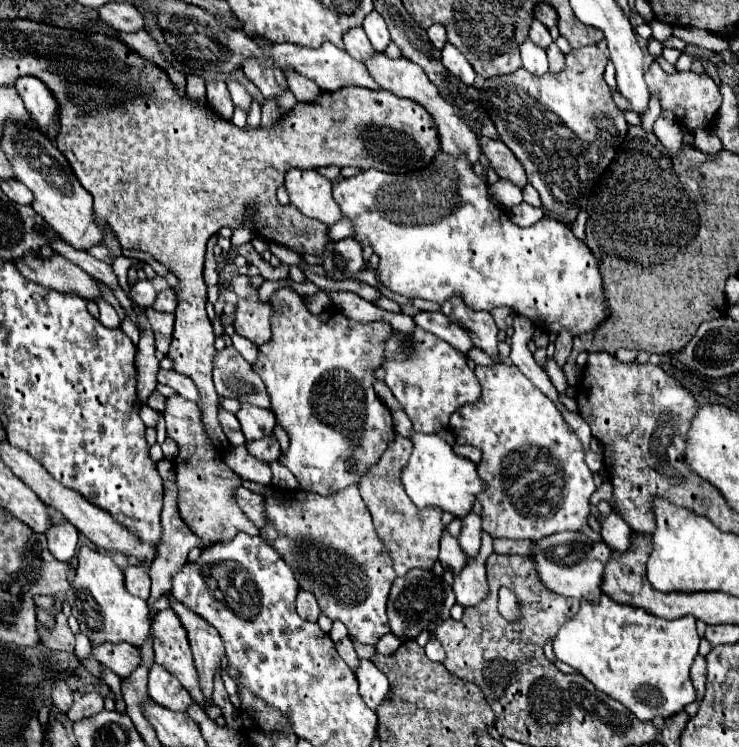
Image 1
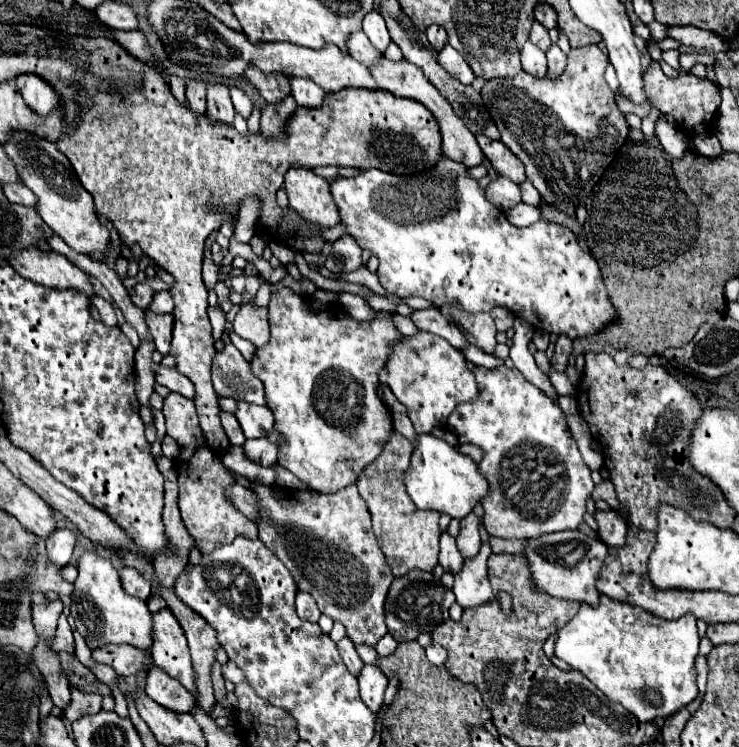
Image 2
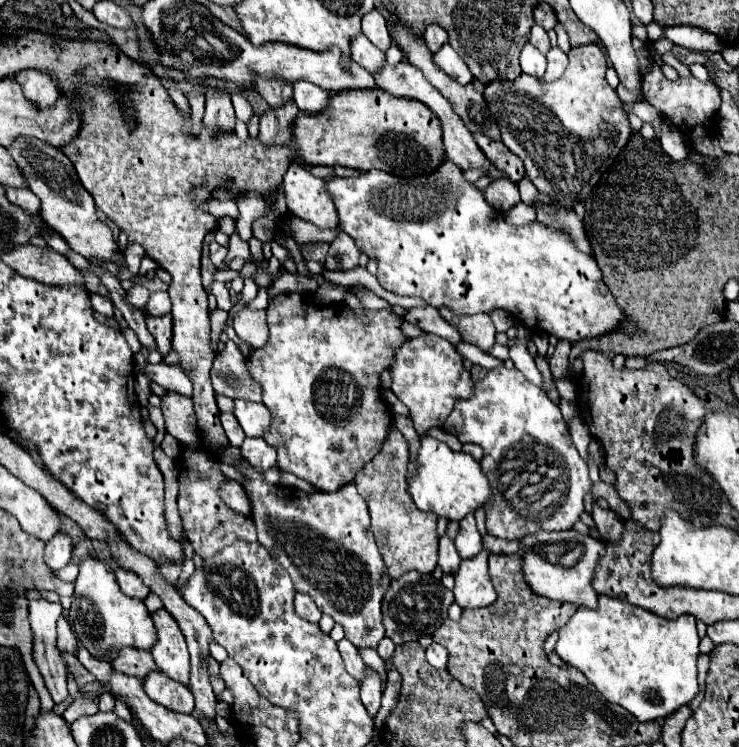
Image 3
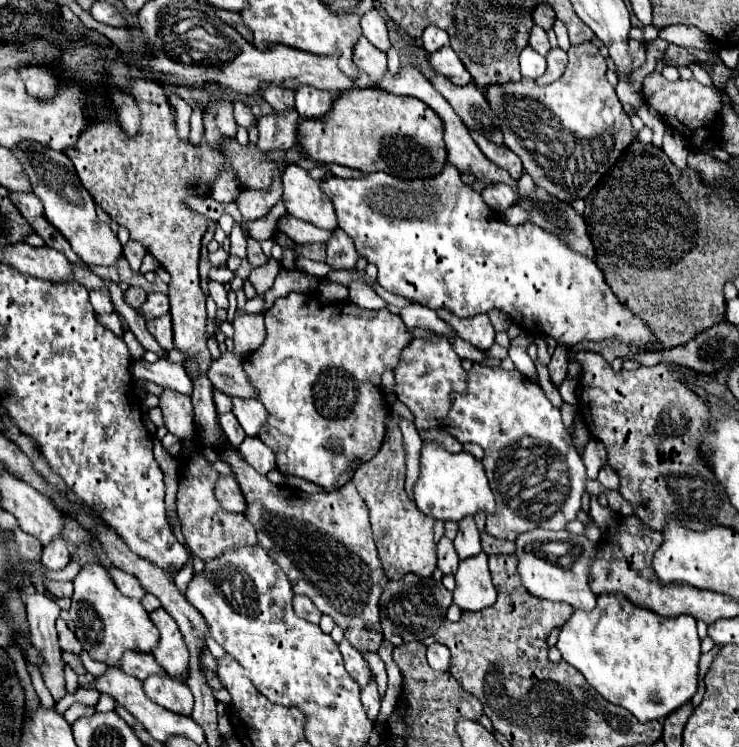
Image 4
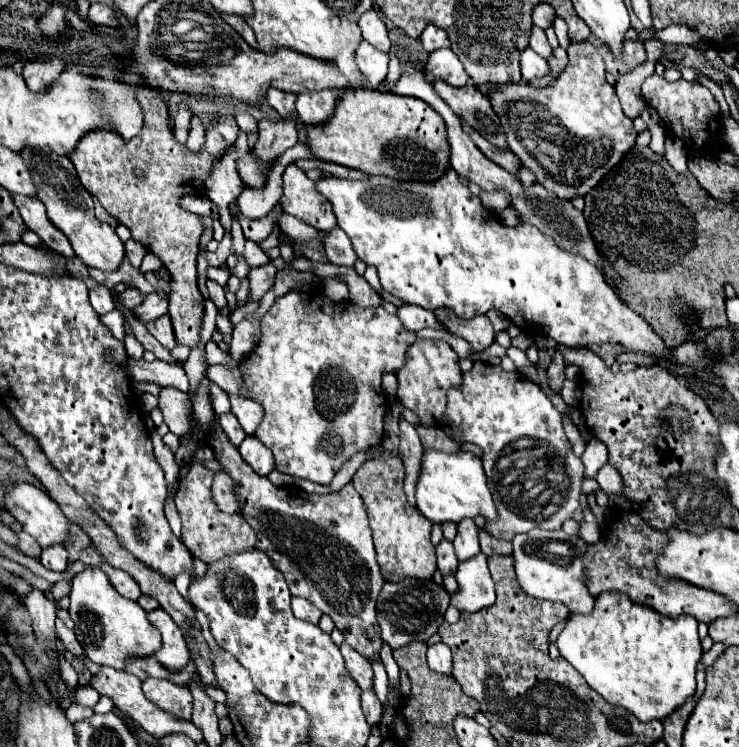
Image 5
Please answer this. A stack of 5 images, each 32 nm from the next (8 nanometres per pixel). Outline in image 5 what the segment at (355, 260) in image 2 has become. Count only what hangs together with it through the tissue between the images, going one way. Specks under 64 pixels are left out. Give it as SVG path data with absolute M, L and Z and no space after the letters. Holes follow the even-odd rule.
M334 228L326 234L324 250L326 250L328 262L336 266L354 266L354 262L358 260L352 242L340 228Z

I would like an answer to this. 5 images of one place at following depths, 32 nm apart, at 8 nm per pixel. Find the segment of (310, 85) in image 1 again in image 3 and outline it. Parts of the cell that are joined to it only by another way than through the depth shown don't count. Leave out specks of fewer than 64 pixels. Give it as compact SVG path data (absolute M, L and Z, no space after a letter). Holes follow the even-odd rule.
M296 80L292 84L292 88L294 88L294 102L298 104L300 110L318 112L318 110L322 110L326 106L328 92L324 92L316 84L310 84L306 80Z

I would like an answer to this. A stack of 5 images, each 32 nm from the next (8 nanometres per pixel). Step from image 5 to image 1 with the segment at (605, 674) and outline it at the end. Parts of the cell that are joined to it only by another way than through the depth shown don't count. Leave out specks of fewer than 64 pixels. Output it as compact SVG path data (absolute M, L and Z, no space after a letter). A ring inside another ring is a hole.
M602 596L598 604L588 600L580 600L580 610L574 618L570 618L556 634L552 646L558 660L576 668L582 676L586 676L600 692L620 700L634 716L640 720L654 718L670 718L678 714L686 704L696 700L696 690L690 680L690 666L694 656L698 654L700 636L696 632L696 618L684 616L678 620L656 618L650 612L620 604L610 596Z

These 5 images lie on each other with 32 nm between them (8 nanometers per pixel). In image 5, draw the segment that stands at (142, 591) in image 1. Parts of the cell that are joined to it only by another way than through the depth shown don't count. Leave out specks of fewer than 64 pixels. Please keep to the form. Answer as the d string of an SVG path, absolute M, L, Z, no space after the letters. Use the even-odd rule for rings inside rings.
M100 564L100 568L108 574L112 586L114 586L122 596L126 596L126 598L130 598L130 600L138 600L138 598L142 596L142 590L140 590L138 582L136 582L130 574L126 574L126 572L118 570L118 568L112 568L110 564Z

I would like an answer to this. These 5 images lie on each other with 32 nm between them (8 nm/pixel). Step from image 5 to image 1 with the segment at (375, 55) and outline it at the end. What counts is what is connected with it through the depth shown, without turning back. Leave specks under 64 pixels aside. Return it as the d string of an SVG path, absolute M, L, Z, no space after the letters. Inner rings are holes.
M358 26L358 28L350 28L346 34L344 34L344 48L350 56L354 56L356 60L364 60L368 58L370 54L374 54L372 46L370 46L370 40L366 38L364 30Z

